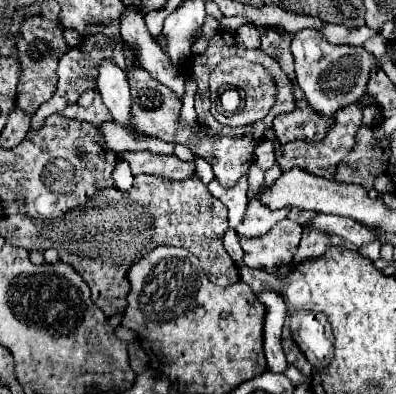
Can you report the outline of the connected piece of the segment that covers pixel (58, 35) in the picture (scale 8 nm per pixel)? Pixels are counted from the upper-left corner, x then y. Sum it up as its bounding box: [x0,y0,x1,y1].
[17,16,69,114]

